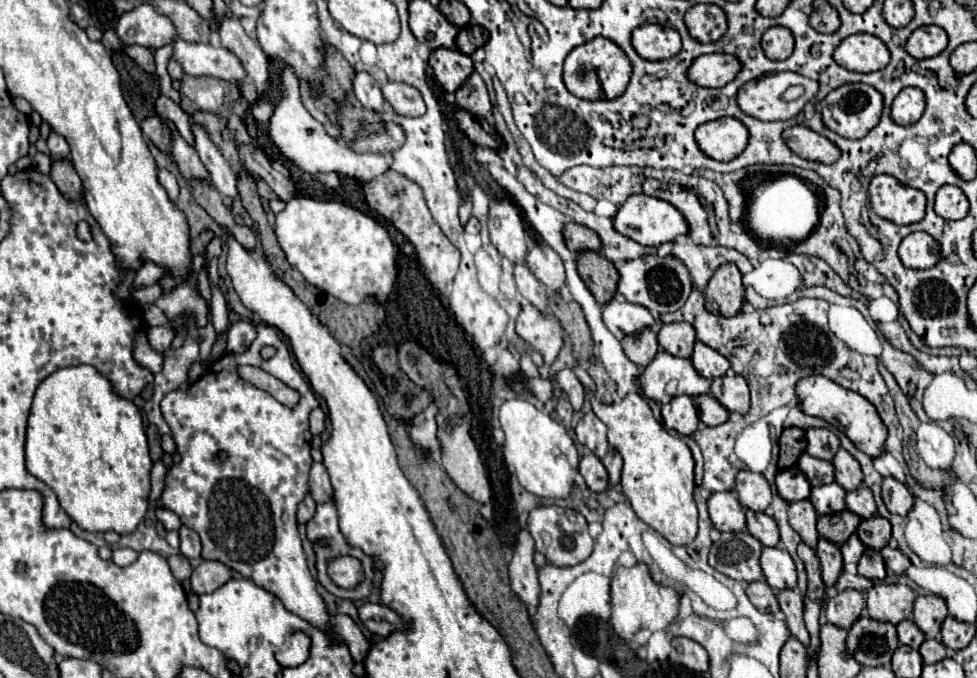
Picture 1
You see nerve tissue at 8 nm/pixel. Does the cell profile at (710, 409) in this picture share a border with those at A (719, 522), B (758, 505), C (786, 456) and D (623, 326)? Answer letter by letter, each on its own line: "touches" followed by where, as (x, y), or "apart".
A: apart
B: apart
C: apart
D: apart

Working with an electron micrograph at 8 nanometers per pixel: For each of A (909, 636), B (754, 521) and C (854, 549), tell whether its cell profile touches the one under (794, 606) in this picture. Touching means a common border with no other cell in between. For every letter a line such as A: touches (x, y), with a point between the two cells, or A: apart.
A: apart
B: apart
C: apart

